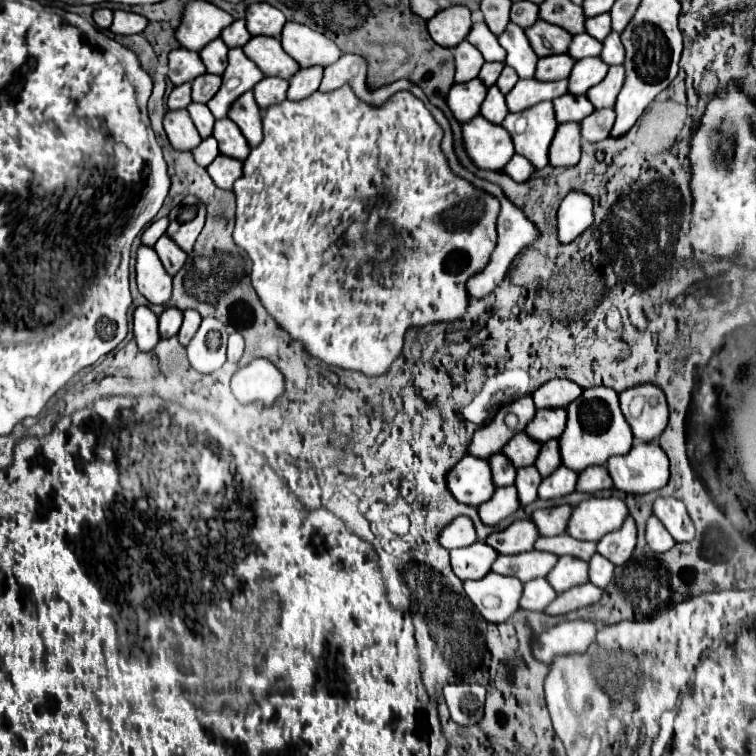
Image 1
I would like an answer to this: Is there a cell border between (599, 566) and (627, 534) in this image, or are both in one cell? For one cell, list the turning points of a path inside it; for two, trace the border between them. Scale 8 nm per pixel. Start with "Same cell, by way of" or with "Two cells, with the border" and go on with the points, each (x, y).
Two cells, with the border (597, 553), (600, 553), (602, 554), (602, 556), (605, 556), (608, 560), (610, 560), (612, 564), (615, 564), (617, 567)

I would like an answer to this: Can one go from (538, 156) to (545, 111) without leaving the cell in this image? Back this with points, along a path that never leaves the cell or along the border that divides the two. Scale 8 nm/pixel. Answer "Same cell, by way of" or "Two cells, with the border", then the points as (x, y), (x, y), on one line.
Same cell, by way of (542, 133)

